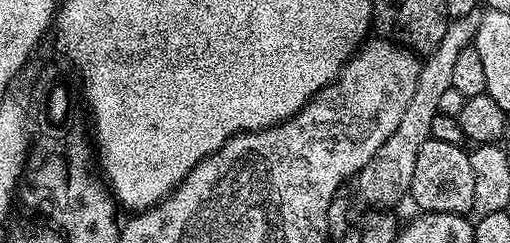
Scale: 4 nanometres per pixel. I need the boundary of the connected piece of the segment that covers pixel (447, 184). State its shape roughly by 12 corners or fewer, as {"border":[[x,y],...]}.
{"border":[[428,138],[409,195],[420,211],[470,215],[473,164]]}

